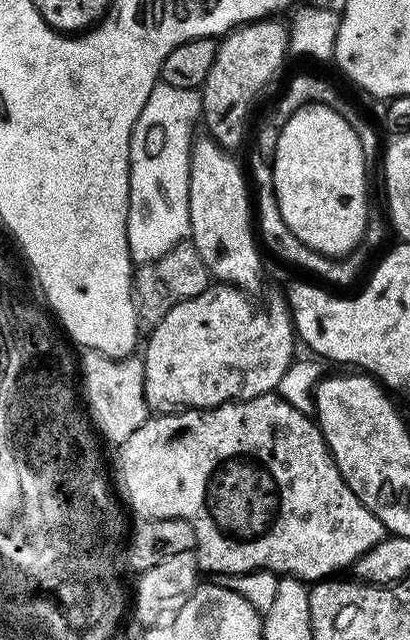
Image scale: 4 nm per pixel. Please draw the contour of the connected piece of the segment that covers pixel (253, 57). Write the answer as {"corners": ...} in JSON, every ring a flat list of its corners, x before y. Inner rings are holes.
{"corners":[[268,17,255,23,245,23,218,40,213,65,209,65,209,73,201,88,201,123,208,127,204,128,220,147,236,149,242,145,247,135,247,118,259,90,282,69,283,58,288,58,289,27,281,20]]}

